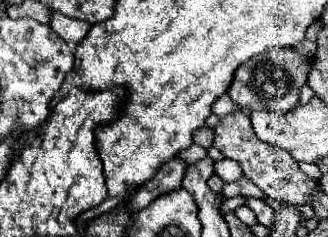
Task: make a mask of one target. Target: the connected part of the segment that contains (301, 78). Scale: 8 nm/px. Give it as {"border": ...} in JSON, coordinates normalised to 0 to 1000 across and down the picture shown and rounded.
{"border":[[[851,203],[814,228],[777,236],[729,278],[716,329],[698,363],[698,405],[710,430],[759,456],[759,464],[838,464],[838,473],[881,473],[899,456],[912,422],[918,371],[936,354],[936,321],[948,295],[948,253],[912,228],[893,203]]]}

